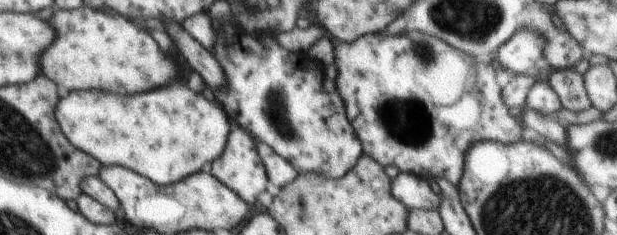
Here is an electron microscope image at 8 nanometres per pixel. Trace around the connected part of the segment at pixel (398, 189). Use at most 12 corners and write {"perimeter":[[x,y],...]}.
{"perimeter":[[400,172],[392,195],[409,210],[438,210],[430,180]]}

